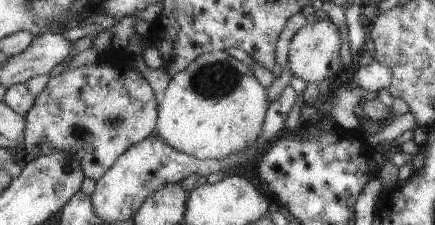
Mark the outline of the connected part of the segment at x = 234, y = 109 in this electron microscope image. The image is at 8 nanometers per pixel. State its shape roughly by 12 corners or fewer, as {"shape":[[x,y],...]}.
{"shape":[[207,52],[169,78],[156,134],[222,160],[259,139],[264,88]]}

